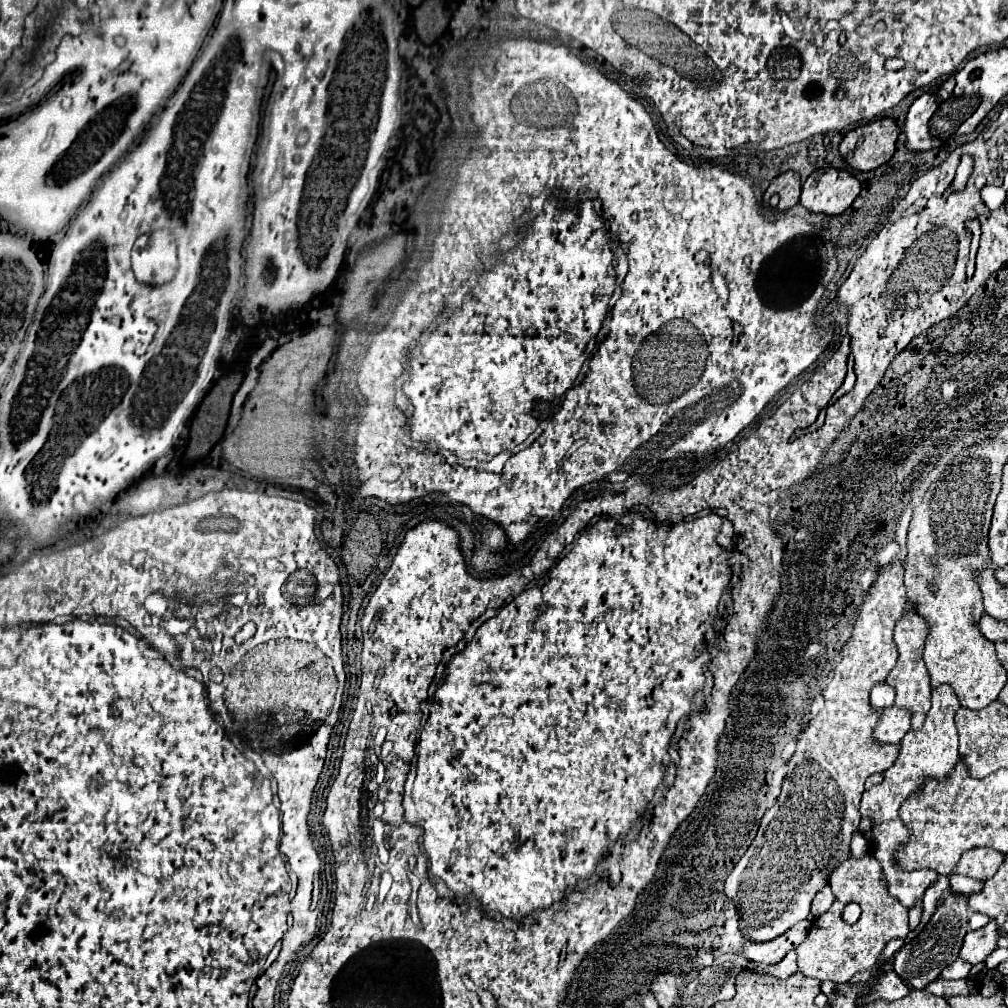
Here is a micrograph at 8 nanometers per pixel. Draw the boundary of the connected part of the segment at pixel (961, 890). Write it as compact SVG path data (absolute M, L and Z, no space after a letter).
M950 873L948 875L948 881L950 881L950 893L956 893L956 895L964 895L966 899L974 893L980 893L980 889L984 887L984 881L978 881L978 879L970 879L970 877L962 877L962 875L956 875L956 873Z

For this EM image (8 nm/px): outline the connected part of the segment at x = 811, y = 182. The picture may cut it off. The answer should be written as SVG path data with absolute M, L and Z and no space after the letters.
M834 167L816 169L802 185L800 203L814 213L838 215L860 195L860 181L848 171Z

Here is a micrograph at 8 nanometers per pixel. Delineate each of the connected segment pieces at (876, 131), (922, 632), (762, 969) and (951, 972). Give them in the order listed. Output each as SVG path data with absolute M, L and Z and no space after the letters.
M884 117L848 131L840 143L840 155L858 171L872 171L888 163L896 149L900 127L894 119Z
M904 611L900 621L894 627L894 643L898 647L898 659L894 669L888 673L886 683L896 689L896 705L912 711L912 727L920 729L930 709L930 677L926 673L926 665L922 661L924 641L928 637L928 623L926 619L918 617L916 611Z
M790 951L790 953L788 953L780 963L776 963L776 965L763 965L749 961L747 968L759 973L770 973L770 975L774 975L774 977L778 977L778 979L788 979L790 975L794 975L794 973L798 971L798 965L796 965L796 953Z
M956 959L952 965L948 965L948 967L944 969L942 977L944 977L944 979L964 979L964 977L970 975L970 969L972 969L970 963L966 963L966 961L962 961L962 959Z

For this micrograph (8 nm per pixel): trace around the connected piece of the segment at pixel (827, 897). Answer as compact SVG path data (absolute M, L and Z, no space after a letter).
M826 885L816 897L814 897L814 901L812 901L812 907L810 907L810 915L808 915L808 919L812 921L812 919L816 919L818 915L822 915L824 911L828 911L830 909L830 905L832 905L832 901L834 901L834 895L832 895L832 891L830 891L830 887Z

